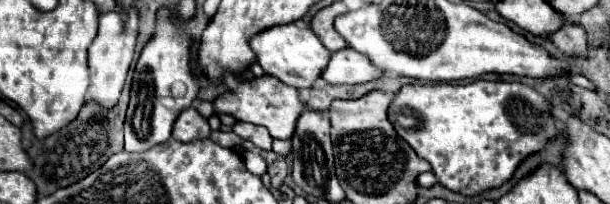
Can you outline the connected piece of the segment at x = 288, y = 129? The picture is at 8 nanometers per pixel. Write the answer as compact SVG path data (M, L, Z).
M269 75L255 77L251 81L249 79L247 81L241 79L239 85L237 85L237 89L229 91L229 93L225 93L221 97L217 97L213 101L213 107L217 113L208 118L208 123L212 131L219 130L221 126L219 114L224 113L235 117L237 121L249 121L249 123L267 127L267 131L269 131L269 135L273 139L289 139L293 135L293 131L295 131L297 117L305 109L305 105L301 103L301 99L297 95L297 89L291 89L285 83L281 83L279 79L269 77Z

